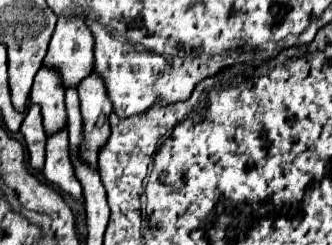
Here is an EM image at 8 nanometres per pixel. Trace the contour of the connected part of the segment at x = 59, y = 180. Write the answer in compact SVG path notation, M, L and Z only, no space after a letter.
M60 129L48 137L44 177L52 185L70 193L72 197L82 199L82 187L80 187L78 179L74 177L74 169L72 169L72 163L68 157L68 133L66 133L66 129Z

